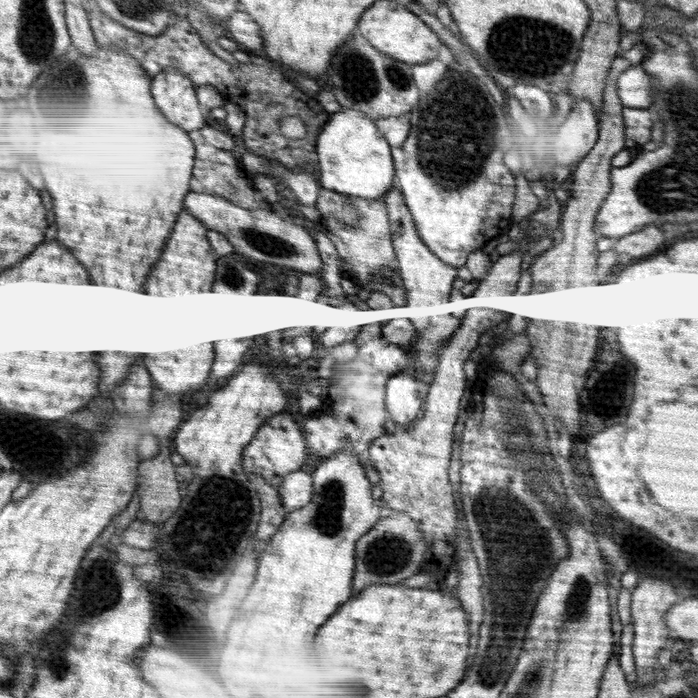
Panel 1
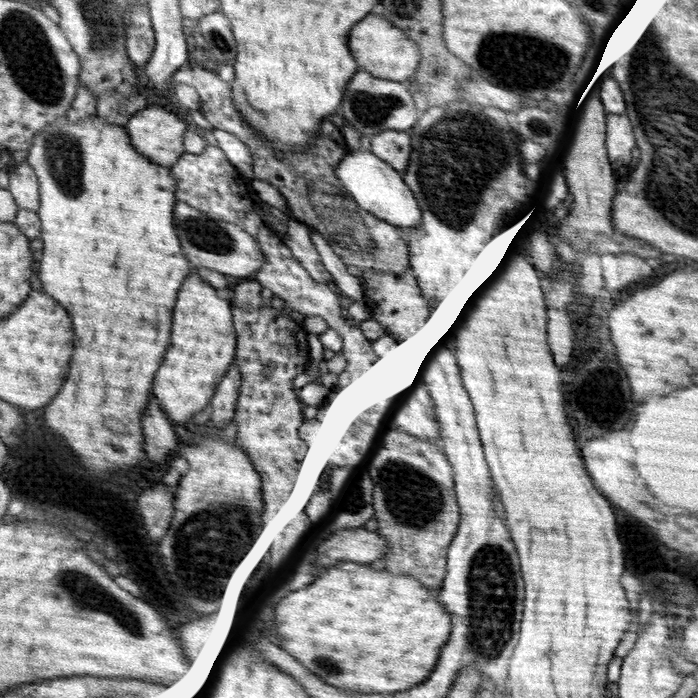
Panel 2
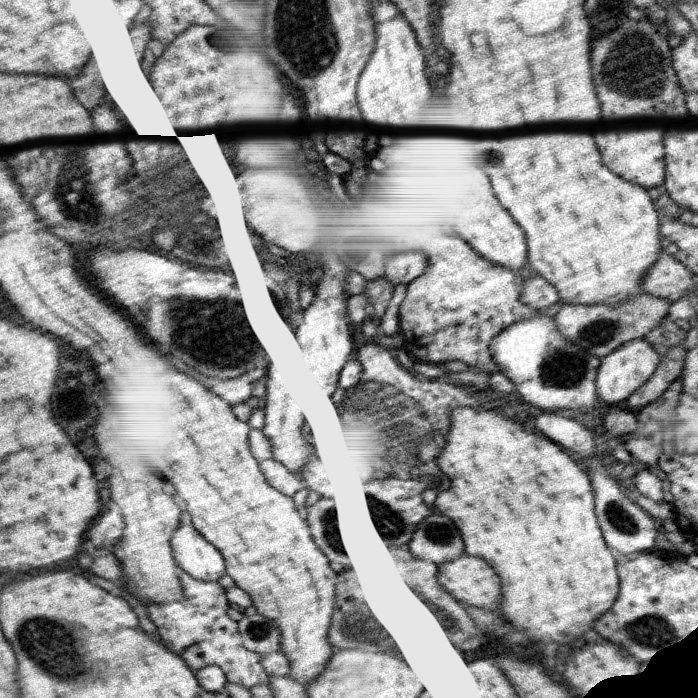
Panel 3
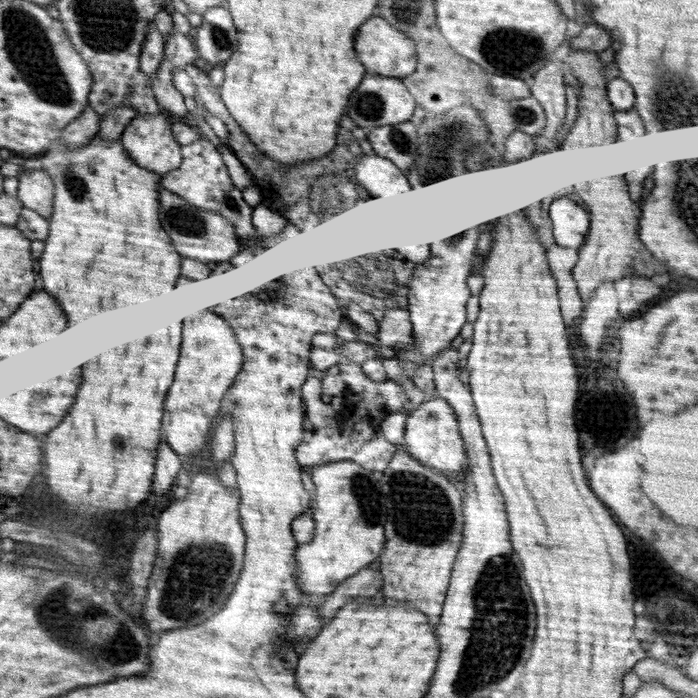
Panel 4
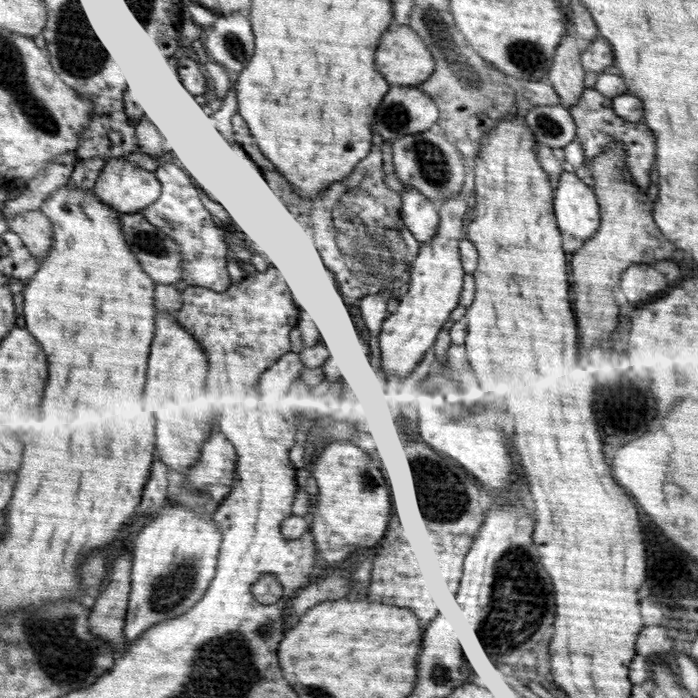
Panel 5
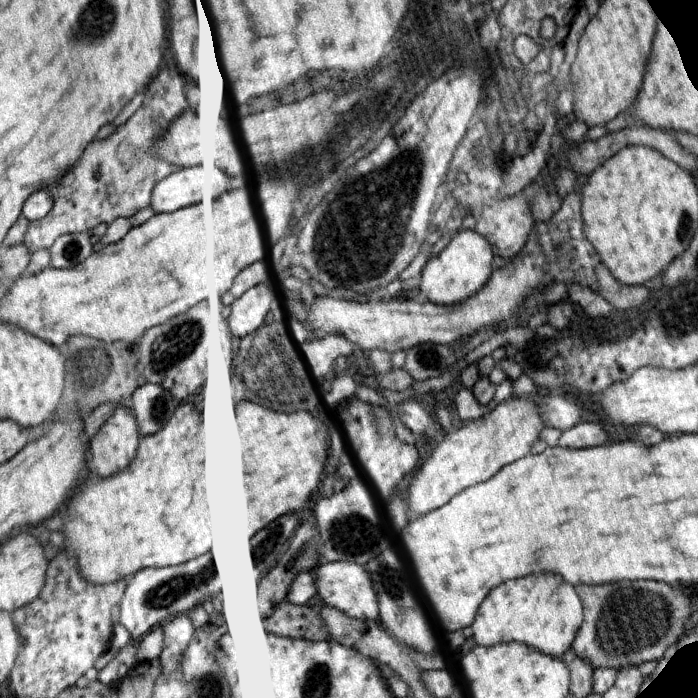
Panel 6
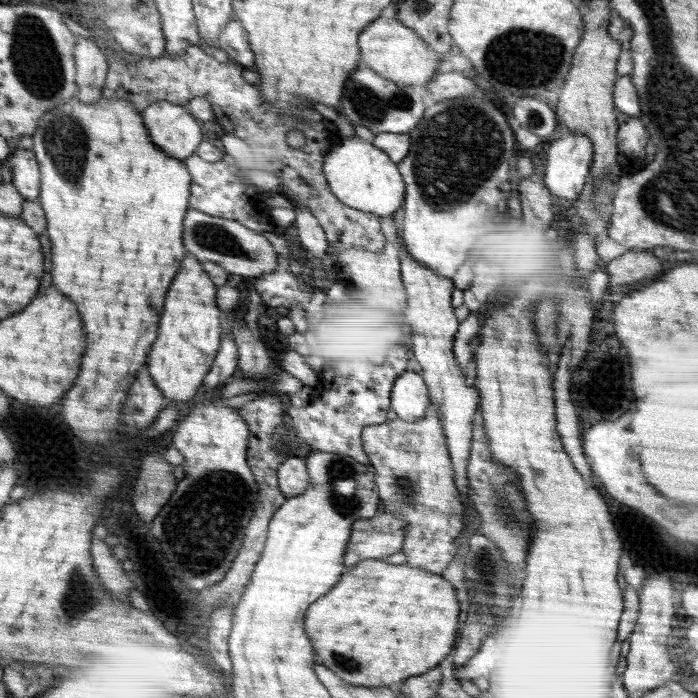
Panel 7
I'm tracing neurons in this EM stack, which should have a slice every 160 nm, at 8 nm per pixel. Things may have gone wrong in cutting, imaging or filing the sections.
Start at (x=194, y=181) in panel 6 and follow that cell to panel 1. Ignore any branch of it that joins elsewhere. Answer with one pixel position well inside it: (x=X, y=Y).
(x=575, y=138)

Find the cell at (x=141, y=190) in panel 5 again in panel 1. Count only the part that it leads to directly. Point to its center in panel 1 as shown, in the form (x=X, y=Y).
(x=177, y=95)

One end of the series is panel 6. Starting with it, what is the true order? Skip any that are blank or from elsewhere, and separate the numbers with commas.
6, 3, 5, 4, 2, 7, 1

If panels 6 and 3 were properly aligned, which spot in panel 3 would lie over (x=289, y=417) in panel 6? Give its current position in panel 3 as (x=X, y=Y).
(x=435, y=420)

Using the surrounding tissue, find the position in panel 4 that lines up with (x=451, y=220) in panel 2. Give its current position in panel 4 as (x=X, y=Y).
(x=450, y=243)

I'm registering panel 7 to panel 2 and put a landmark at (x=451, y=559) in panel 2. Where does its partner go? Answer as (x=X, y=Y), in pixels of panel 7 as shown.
(x=448, y=554)

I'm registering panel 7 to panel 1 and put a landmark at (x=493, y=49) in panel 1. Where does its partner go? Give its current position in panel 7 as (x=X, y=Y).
(x=493, y=61)

